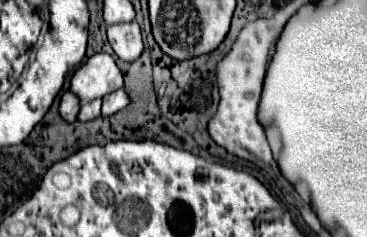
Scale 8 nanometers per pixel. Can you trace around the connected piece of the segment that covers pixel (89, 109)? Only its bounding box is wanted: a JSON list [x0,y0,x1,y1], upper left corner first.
[78,99,102,121]

